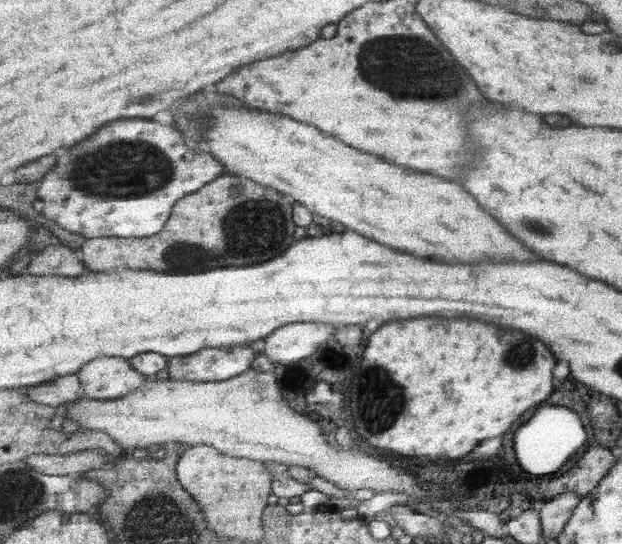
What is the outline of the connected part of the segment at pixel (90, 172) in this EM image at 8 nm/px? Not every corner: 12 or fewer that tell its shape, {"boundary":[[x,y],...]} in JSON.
{"boundary":[[145,118],[59,153],[36,210],[84,239],[156,236],[226,171]]}

